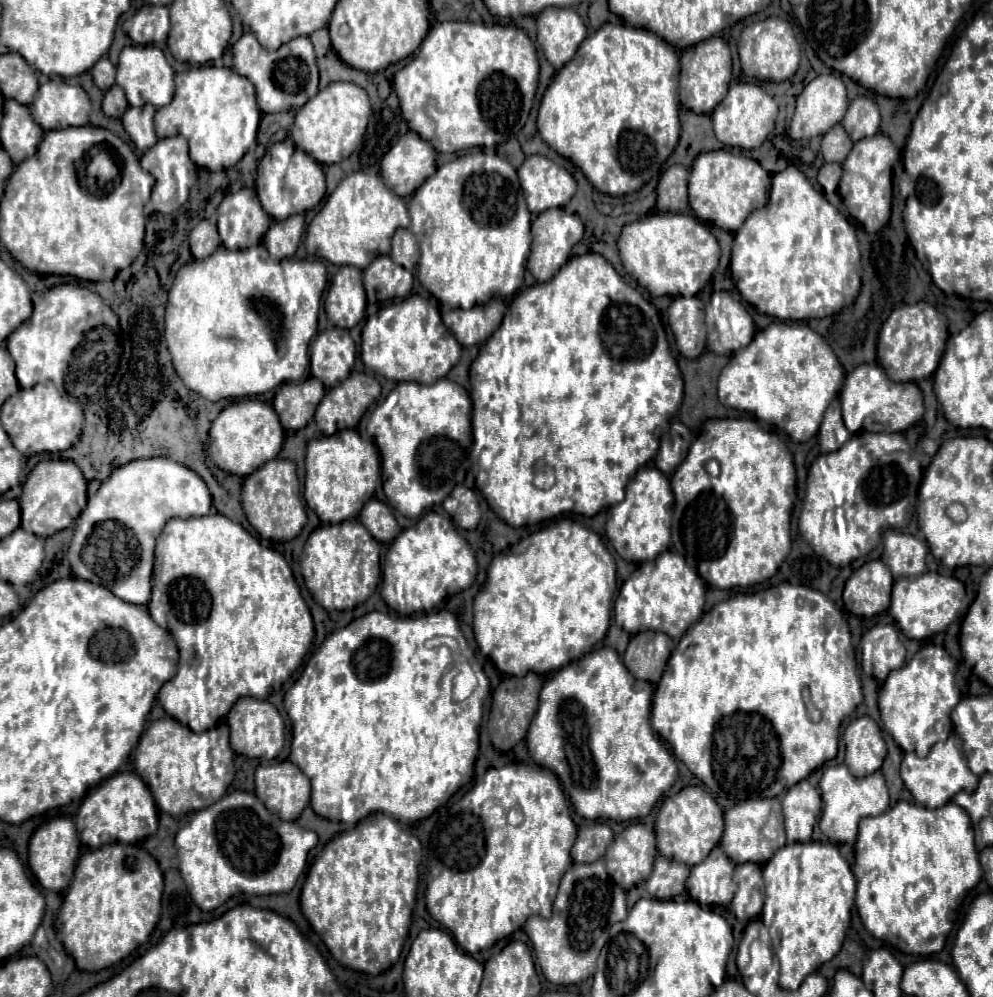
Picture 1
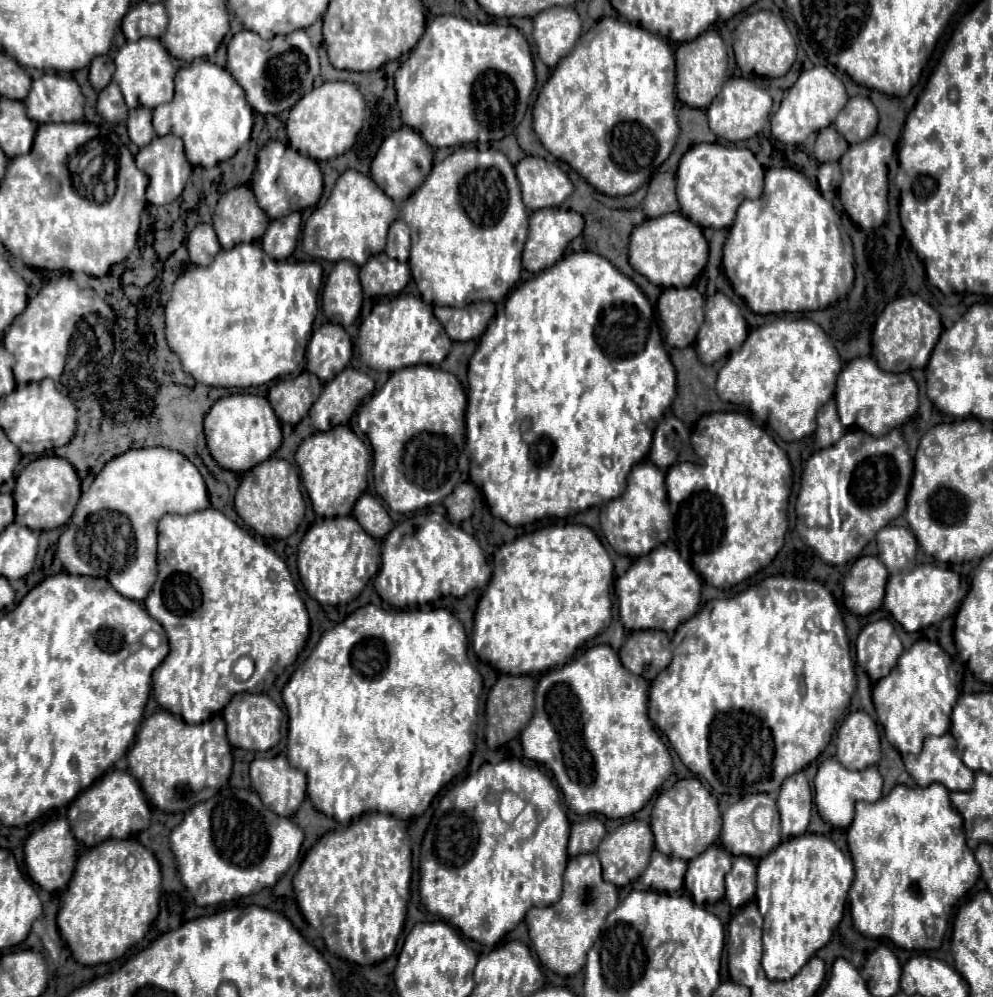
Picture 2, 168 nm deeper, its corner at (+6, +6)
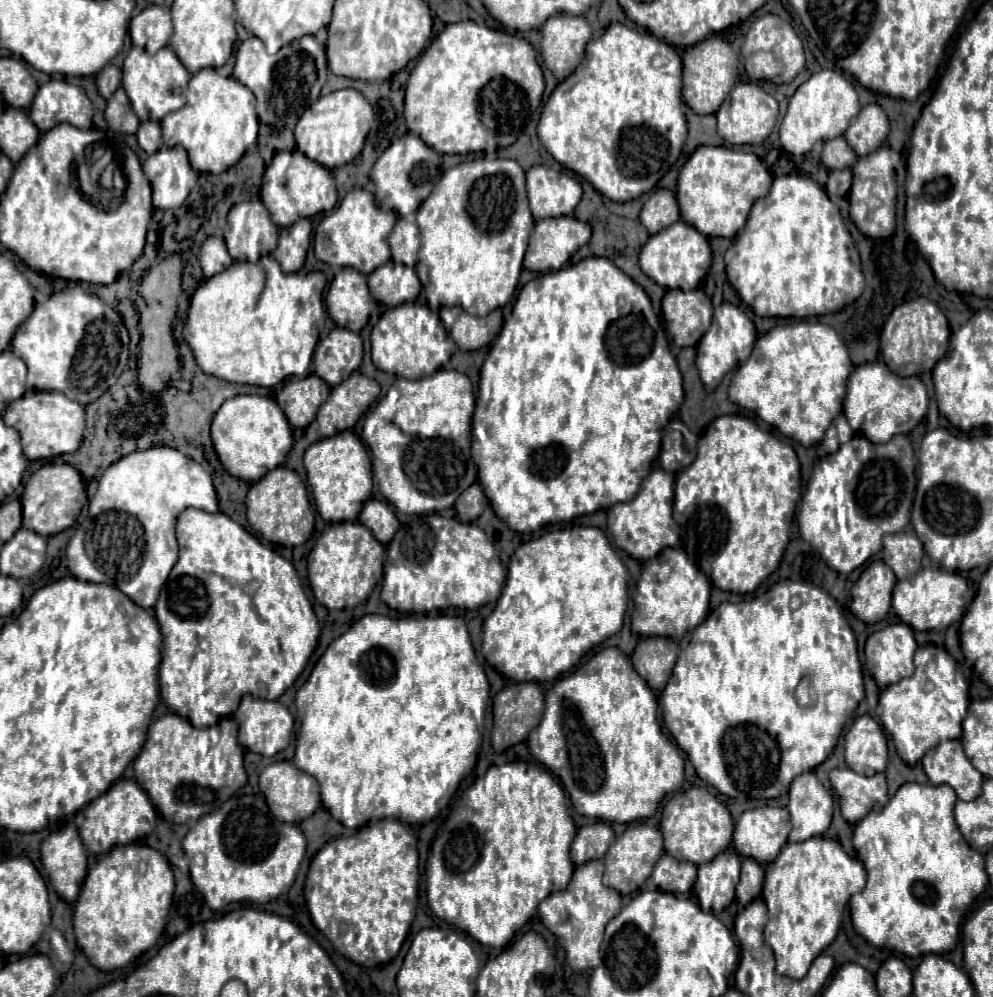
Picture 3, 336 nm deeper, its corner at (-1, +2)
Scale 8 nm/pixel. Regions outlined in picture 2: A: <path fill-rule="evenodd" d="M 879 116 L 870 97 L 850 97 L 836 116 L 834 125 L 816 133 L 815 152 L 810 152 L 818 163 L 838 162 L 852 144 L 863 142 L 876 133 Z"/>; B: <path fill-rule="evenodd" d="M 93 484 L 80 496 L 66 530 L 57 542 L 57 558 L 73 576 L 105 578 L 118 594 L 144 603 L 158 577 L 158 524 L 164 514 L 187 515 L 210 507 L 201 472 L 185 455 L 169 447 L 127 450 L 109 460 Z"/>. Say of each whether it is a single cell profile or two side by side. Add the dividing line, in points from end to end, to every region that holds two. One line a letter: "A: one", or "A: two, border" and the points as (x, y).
A: two, border (834, 124), (836, 131), (849, 145)
B: one

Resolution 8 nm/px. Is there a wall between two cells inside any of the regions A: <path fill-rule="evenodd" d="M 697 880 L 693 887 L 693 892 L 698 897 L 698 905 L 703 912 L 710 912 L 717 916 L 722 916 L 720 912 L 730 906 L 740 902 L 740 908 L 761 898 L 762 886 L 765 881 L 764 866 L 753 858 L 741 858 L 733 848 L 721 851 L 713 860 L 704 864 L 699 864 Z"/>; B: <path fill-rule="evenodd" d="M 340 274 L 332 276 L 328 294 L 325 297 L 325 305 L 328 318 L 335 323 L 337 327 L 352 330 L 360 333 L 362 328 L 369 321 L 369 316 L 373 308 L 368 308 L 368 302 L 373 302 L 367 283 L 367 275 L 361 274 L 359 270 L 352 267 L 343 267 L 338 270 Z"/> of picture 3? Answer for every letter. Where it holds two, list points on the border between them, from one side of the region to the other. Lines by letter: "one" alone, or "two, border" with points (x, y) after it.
A: two, border (742, 858), (740, 860), (738, 881), (734, 891), (736, 901)
B: one

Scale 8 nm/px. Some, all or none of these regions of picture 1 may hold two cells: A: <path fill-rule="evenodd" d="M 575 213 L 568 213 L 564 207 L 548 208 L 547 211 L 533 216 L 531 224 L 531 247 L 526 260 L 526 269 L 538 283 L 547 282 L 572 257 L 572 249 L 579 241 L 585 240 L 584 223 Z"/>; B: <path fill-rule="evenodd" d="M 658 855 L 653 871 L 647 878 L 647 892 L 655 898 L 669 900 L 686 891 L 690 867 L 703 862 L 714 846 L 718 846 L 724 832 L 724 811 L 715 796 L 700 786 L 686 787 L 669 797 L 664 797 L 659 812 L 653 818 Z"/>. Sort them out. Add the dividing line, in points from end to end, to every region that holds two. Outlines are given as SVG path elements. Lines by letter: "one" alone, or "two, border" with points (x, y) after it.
A: one
B: two, border (658, 855), (685, 863), (689, 867)

